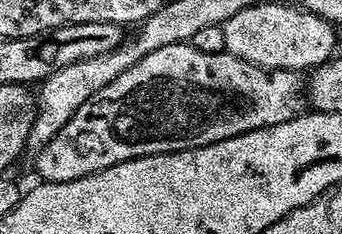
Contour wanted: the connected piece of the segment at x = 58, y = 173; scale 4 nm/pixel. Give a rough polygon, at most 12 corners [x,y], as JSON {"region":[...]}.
{"region":[[190,42],[82,102],[49,184],[293,120],[302,76]]}

